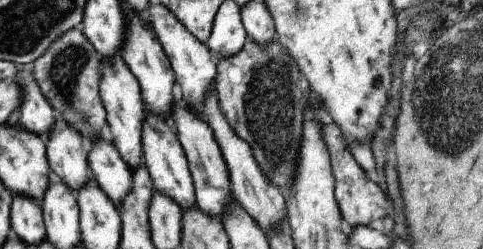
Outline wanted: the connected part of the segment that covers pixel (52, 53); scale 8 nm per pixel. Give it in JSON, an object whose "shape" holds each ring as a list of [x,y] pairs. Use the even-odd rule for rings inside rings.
{"shape":[[[72,27],[71,30],[58,35],[33,61],[30,72],[39,86],[41,95],[50,102],[52,109],[57,109],[61,113],[63,123],[79,132],[81,145],[88,152],[92,141],[100,138],[100,127],[106,119],[98,88],[100,58],[97,51],[85,39],[81,30]]]}

